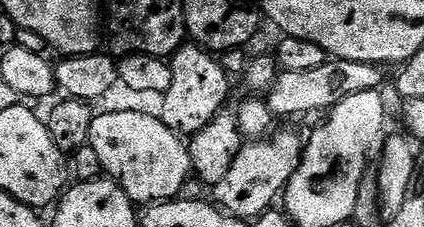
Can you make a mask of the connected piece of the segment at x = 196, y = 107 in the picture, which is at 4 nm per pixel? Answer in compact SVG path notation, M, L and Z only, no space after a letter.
M185 44L172 55L172 83L162 96L164 102L158 109L159 118L181 136L202 132L225 109L230 75L223 70L219 57L202 46Z

